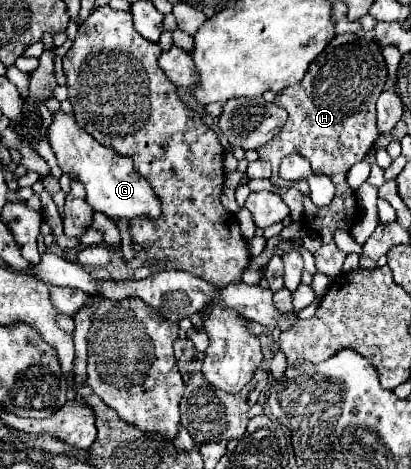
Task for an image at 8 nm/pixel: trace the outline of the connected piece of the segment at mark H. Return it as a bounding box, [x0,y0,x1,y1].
[258,34,388,278]

